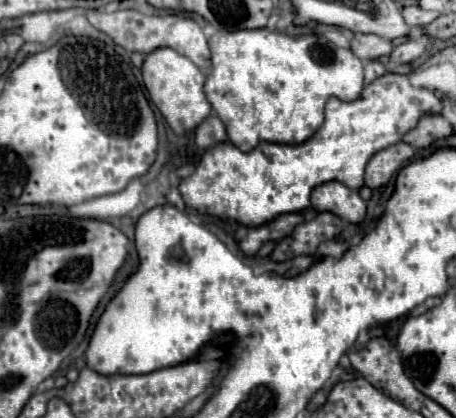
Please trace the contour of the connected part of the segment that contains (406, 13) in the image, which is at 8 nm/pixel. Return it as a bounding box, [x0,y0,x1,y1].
[401,6,439,26]

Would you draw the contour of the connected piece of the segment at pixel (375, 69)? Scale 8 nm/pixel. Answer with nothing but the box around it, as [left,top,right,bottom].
[365,60,387,84]

